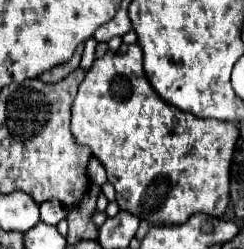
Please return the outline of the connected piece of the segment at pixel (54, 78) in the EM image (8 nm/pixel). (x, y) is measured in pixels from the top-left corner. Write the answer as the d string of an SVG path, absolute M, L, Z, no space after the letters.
M79 44L79 48L75 50L75 54L71 56L71 60L67 60L65 64L59 64L57 68L45 72L43 74L43 82L59 82L59 80L63 80L67 74L71 74L75 68L79 68L81 54L83 54L83 44Z

